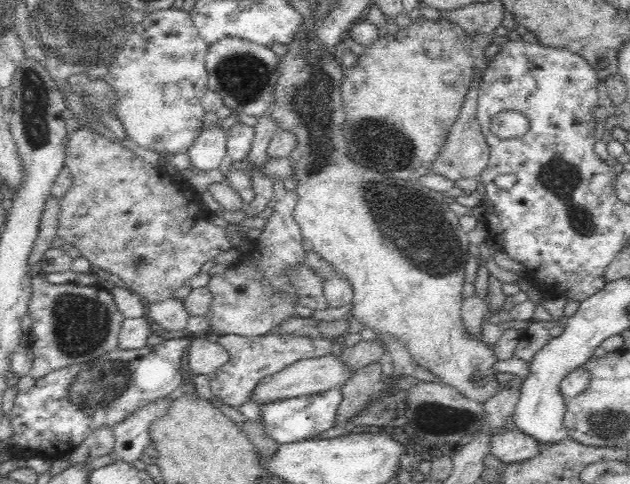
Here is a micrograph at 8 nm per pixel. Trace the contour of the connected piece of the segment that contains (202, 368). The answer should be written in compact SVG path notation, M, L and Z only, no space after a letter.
M203 335L193 337L186 357L189 369L196 375L219 372L230 359L229 353L218 342L212 343Z

